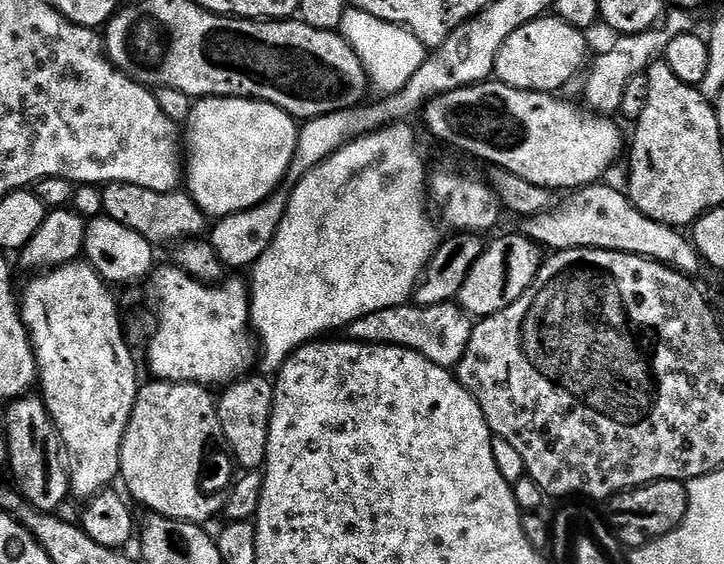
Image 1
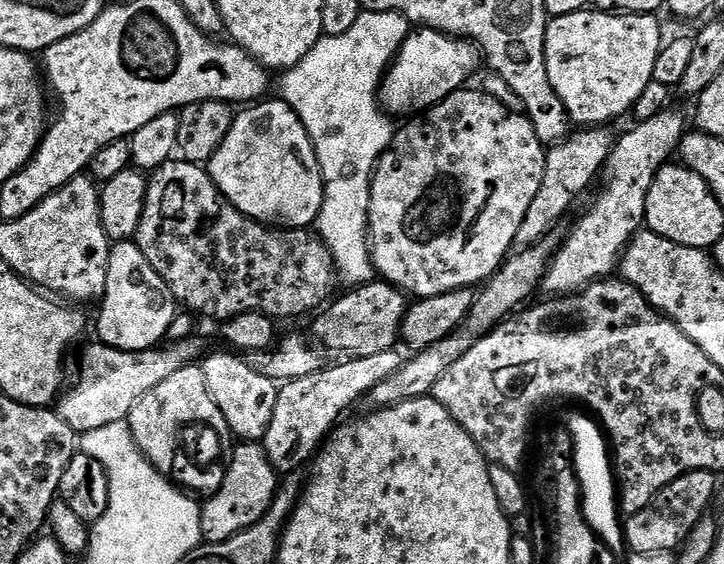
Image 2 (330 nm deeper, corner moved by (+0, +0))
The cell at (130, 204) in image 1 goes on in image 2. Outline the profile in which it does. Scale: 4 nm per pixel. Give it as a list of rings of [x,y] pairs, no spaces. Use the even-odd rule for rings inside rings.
[[[182,158],[167,160],[147,177],[147,181],[142,222],[138,222],[134,242],[142,254],[146,254],[146,262],[158,270],[162,282],[170,286],[174,299],[183,307],[185,304],[189,313],[197,317],[209,316],[215,322],[247,312],[264,312],[273,318],[300,316],[311,308],[319,309],[333,295],[332,255],[315,231],[273,228],[257,220],[249,220],[220,193],[201,165],[191,164]]]

